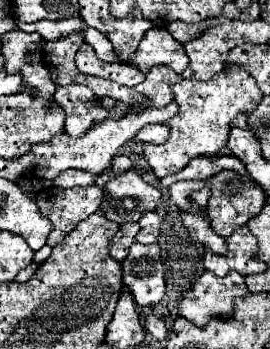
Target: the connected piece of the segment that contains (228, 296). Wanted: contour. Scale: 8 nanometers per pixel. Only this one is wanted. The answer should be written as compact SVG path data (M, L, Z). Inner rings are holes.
M206 270L182 298L178 310L196 326L206 326L212 318L232 318L236 300L248 294L252 292L244 276L236 274L236 270L230 270L224 278Z

